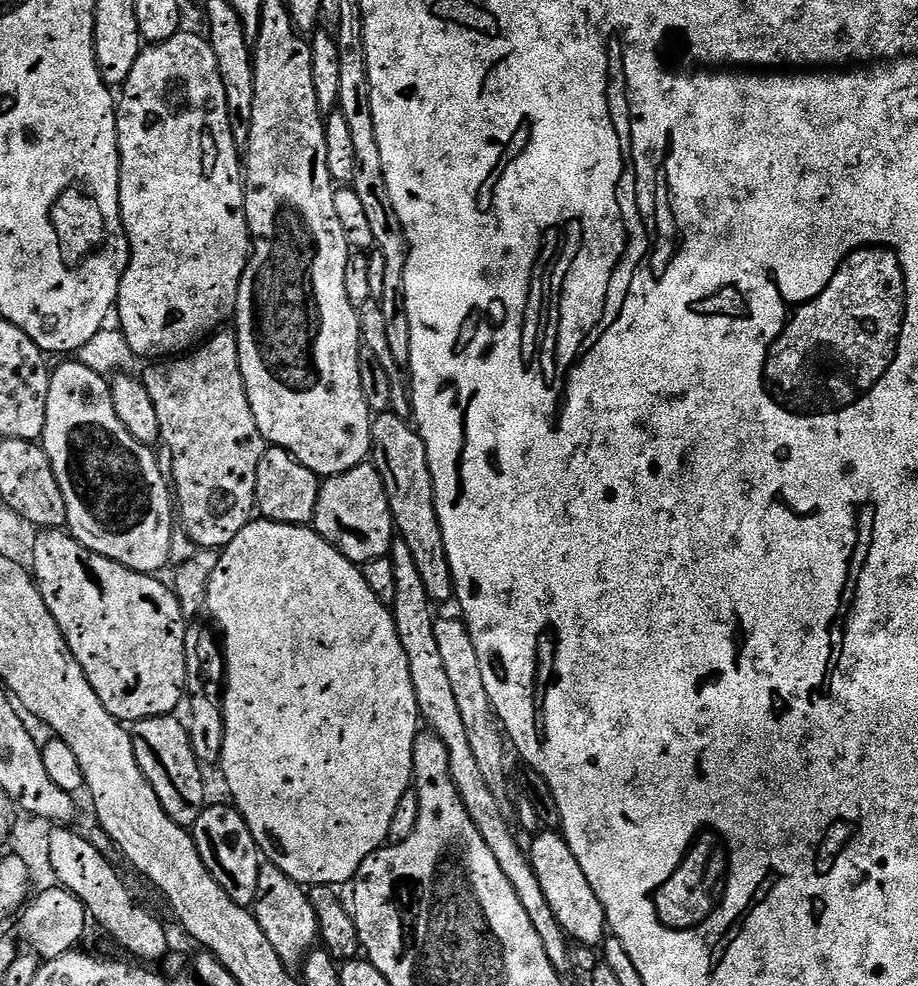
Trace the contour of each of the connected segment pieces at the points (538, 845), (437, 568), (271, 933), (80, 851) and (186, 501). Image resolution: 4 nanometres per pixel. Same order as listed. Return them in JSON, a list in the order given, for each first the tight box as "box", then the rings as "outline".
[{"box":[530,830,609,948],"outline":[[[544,830],[540,834],[532,848],[530,844],[530,859],[534,874],[538,874],[538,882],[542,885],[542,894],[546,894],[546,902],[550,902],[554,918],[558,918],[558,926],[562,926],[569,941],[577,945],[590,948],[603,945],[609,931],[608,919],[602,902],[598,902],[598,894],[594,894],[594,886],[590,886],[582,866],[578,866],[578,858],[574,858],[574,850],[570,850],[559,831]]]},{"box":[372,410,456,605],"outline":[[[391,410],[382,412],[372,422],[372,456],[386,486],[395,531],[399,539],[410,546],[410,554],[414,554],[414,563],[418,565],[418,574],[422,574],[426,594],[437,605],[451,601],[456,584],[452,580],[446,542],[442,538],[442,526],[438,522],[434,482],[424,439],[407,419],[396,416]]]},{"box":[250,862,320,969],"outline":[[[267,862],[261,863],[257,896],[250,911],[255,916],[258,926],[262,926],[262,934],[266,934],[270,946],[274,946],[278,958],[282,958],[285,968],[299,969],[309,952],[317,947],[320,927],[318,916],[314,914],[314,904],[310,902],[308,892],[298,882],[294,882],[294,878],[282,874],[278,866]]]},{"box":[50,824,170,962],"outline":[[[58,824],[55,825],[50,834],[50,862],[52,868],[55,870],[55,876],[57,878],[57,883],[67,889],[68,891],[72,892],[77,898],[79,898],[85,904],[85,908],[89,912],[89,917],[96,923],[98,922],[99,926],[106,932],[108,932],[109,936],[118,944],[120,944],[126,951],[130,952],[132,955],[142,958],[144,962],[152,962],[148,960],[157,960],[161,961],[166,957],[169,953],[170,947],[168,947],[168,936],[166,934],[166,930],[163,924],[144,906],[136,906],[134,902],[134,898],[126,886],[123,878],[118,874],[117,870],[110,864],[109,860],[88,840],[84,838],[80,838],[76,833],[70,832],[70,828],[66,827],[65,825]]]},{"box":[142,330,266,550],"outline":[[[232,330],[224,331],[217,331],[191,354],[149,363],[152,365],[142,372],[146,390],[150,390],[150,399],[154,402],[154,411],[158,413],[163,447],[166,446],[172,451],[170,480],[174,485],[178,520],[200,550],[222,550],[230,542],[234,542],[234,538],[238,538],[238,534],[247,524],[252,523],[257,511],[258,462],[262,462],[266,451],[262,430],[258,430],[258,422],[254,422],[254,410],[250,410],[250,398],[246,394],[242,378],[236,333]]]}]

